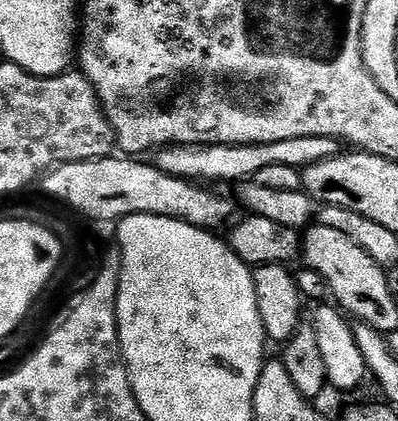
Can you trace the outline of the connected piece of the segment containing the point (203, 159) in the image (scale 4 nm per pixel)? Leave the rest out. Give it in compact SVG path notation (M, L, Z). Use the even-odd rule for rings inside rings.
M307 135L299 139L287 139L266 145L171 145L162 148L156 154L158 157L155 158L155 164L167 175L182 177L184 181L245 183L256 178L257 173L263 171L263 167L271 167L271 163L287 163L287 167L304 171L308 165L327 161L338 156L338 153L339 142L335 139Z

